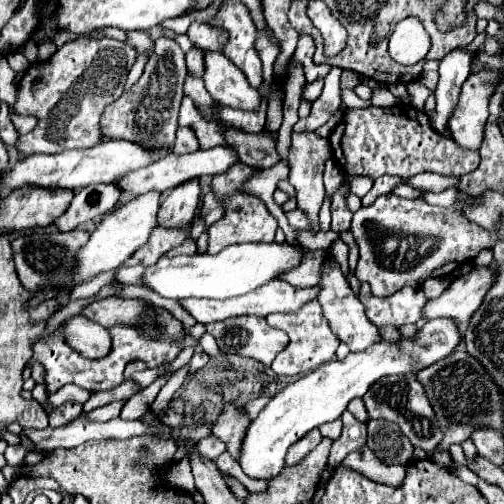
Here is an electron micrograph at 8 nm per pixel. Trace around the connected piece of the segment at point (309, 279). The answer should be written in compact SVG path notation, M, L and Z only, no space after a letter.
M308 250L308 256L304 256L304 264L300 264L300 268L292 268L292 272L286 272L284 276L280 276L280 280L292 284L294 288L310 288L316 286L320 280L320 270L322 270L322 262L326 258L326 250Z

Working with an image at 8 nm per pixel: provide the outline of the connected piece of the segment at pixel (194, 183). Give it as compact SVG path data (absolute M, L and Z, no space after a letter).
M198 178L188 180L162 194L158 226L162 228L188 228L192 224L198 206L200 182Z

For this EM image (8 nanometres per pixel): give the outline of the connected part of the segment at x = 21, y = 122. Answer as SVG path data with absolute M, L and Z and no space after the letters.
M10 112L10 118L21 135L31 132L36 126L36 118L32 118L32 116L20 116L16 112Z

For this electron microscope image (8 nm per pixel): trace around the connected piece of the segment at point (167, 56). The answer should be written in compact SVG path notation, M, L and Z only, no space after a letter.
M158 38L142 78L120 100L110 104L102 116L102 134L112 140L132 140L144 148L172 148L178 130L178 108L182 102L182 84L186 78L184 52L172 38Z

